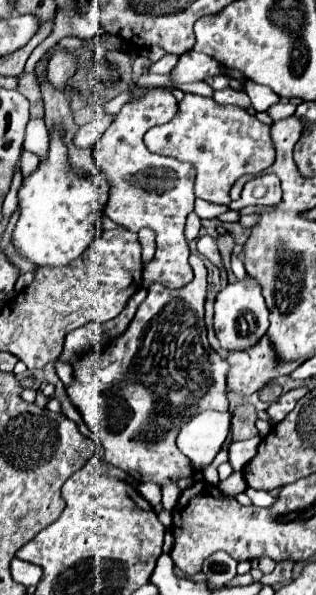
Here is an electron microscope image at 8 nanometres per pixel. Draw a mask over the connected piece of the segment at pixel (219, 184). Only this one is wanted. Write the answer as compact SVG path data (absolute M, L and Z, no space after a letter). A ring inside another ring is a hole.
M185 95L171 123L147 131L145 145L153 153L193 163L197 169L195 195L217 205L231 203L229 191L239 177L247 173L259 175L275 161L275 145L269 125L235 105L219 107L213 99L199 95Z

